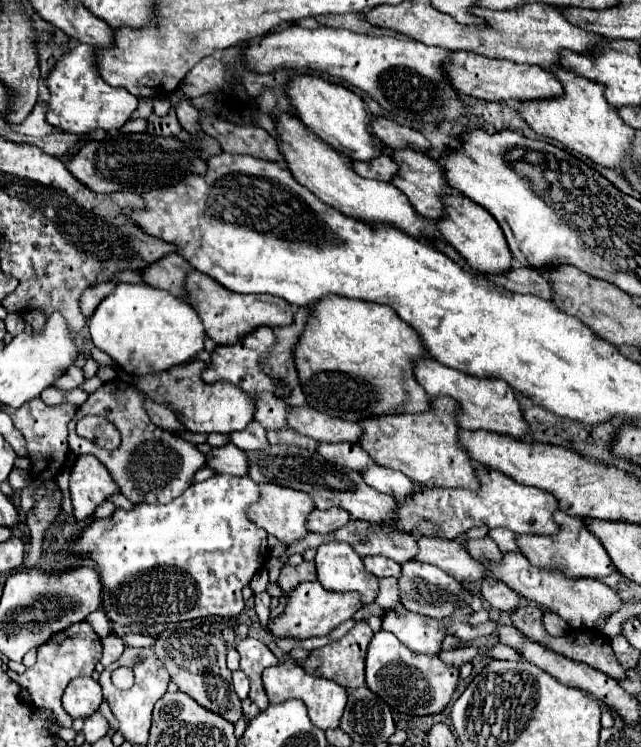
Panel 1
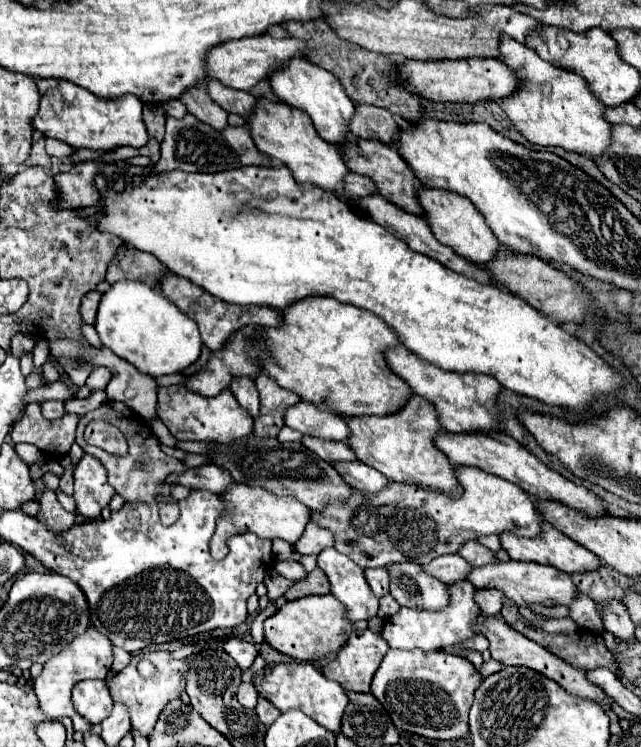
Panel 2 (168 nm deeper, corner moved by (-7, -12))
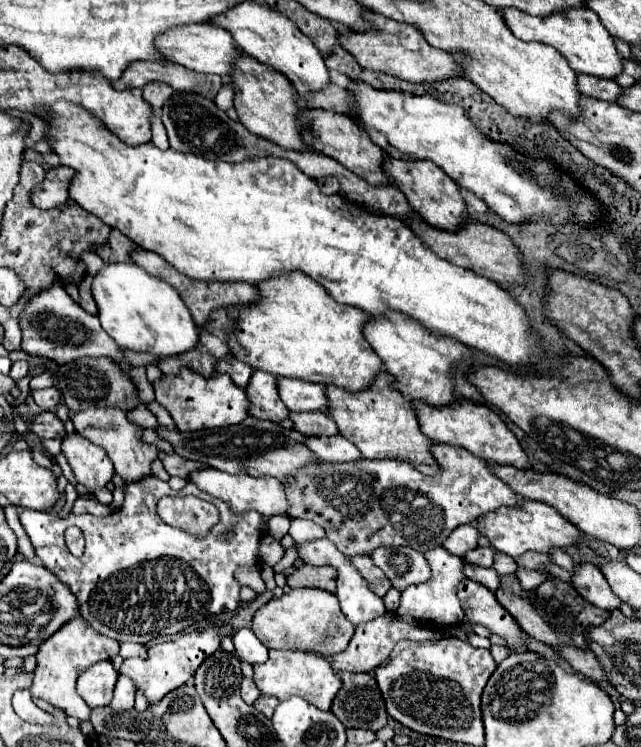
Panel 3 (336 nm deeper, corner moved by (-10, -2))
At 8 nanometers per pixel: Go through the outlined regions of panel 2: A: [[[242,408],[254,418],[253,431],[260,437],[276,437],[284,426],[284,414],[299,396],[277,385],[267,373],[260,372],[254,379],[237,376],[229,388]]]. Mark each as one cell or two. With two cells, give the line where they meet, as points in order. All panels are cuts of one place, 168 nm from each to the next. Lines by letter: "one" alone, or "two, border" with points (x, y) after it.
A: two, border (254, 379), (253, 383), (259, 400), (259, 409), (255, 419)

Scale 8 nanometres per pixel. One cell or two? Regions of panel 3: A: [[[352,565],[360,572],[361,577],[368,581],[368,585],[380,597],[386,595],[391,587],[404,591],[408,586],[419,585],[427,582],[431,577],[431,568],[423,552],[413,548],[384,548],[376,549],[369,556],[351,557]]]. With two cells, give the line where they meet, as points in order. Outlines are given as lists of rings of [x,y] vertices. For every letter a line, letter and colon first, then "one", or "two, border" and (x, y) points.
A: two, border (369, 555), (382, 571), (392, 586)

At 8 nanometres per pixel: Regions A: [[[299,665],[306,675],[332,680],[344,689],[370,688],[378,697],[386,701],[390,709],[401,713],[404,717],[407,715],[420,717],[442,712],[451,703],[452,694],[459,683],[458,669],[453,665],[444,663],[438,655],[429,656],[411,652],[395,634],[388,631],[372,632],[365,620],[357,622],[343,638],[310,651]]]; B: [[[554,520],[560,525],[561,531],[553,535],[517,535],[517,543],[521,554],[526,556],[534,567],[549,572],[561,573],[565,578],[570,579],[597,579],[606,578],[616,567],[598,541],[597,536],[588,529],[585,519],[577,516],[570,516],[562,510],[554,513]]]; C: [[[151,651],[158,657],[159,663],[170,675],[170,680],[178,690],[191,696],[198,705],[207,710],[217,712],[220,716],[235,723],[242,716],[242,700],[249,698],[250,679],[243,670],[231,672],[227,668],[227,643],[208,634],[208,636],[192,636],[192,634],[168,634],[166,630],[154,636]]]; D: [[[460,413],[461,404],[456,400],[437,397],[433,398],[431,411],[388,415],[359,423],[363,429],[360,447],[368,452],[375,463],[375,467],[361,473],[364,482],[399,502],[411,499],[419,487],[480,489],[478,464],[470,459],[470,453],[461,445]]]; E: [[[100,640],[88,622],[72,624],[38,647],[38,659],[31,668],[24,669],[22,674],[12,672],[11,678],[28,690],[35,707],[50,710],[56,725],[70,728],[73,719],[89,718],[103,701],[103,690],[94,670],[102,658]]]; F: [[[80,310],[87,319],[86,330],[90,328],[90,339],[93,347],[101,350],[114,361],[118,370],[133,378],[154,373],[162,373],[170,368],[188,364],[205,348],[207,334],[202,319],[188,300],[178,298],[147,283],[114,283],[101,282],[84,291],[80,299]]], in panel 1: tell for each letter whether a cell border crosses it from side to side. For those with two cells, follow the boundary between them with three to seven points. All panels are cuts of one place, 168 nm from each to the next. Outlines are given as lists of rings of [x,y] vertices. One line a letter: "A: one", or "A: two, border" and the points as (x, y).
A: two, border (375, 633), (366, 648), (364, 659), (365, 686)
B: one
C: two, border (232, 672), (232, 687), (241, 700)
D: two, border (375, 464), (378, 463), (391, 469), (399, 470), (419, 486)
E: two, border (94, 676), (77, 676), (63, 691), (60, 705), (72, 719)
F: two, border (117, 284), (98, 304), (88, 319)

